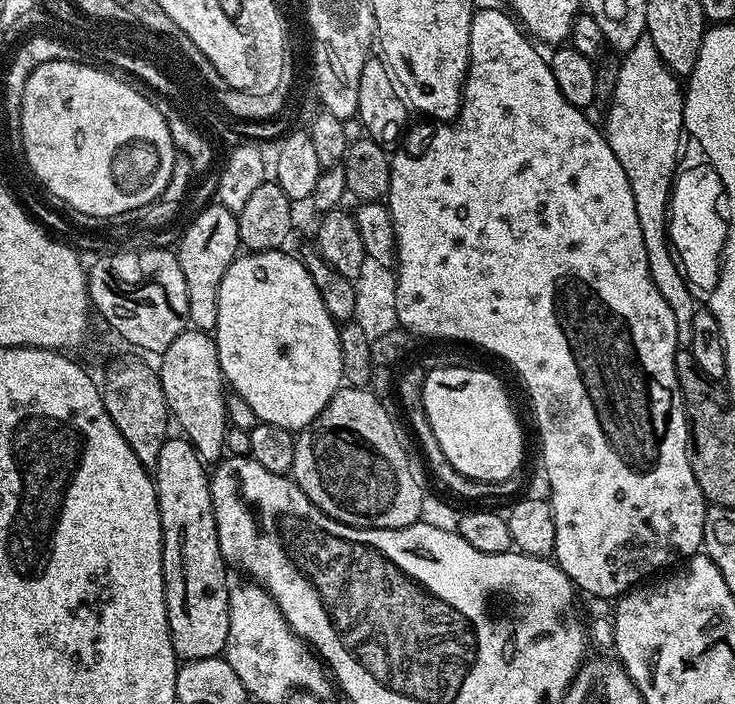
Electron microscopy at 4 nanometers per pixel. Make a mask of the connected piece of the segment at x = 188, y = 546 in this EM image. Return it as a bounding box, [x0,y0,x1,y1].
[154,439,230,661]

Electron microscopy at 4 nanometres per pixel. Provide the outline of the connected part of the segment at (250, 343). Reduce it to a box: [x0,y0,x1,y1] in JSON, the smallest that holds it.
[214,250,344,434]

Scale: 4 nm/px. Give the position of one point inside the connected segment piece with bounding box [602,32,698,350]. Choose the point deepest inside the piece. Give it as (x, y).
(645, 117)

